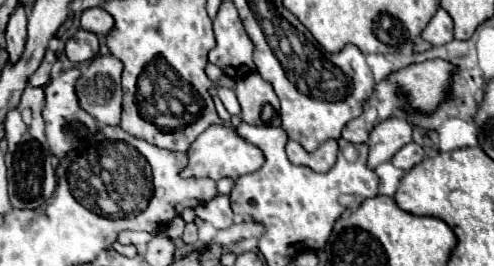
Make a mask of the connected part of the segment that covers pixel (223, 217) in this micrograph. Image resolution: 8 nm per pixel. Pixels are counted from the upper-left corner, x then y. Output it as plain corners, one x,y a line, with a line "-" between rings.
219,195
201,207
201,219
211,223
215,229
227,229
233,225
233,211
227,195

